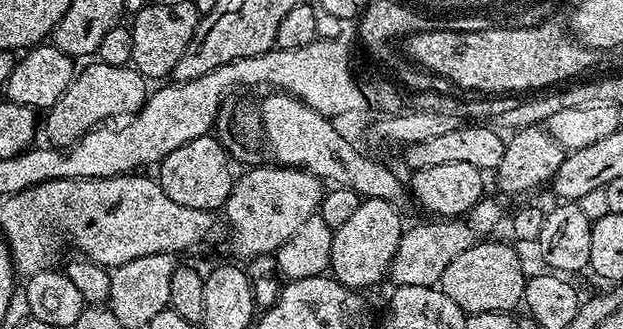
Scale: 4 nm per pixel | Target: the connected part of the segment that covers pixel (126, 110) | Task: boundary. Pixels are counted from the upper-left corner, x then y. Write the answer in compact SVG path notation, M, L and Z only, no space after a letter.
M92 61L89 67L81 66L77 70L76 76L72 79L72 84L66 89L66 93L62 93L62 97L58 97L58 101L54 101L54 105L47 108L45 117L42 119L42 135L45 135L47 142L54 147L69 147L71 143L76 143L81 139L87 131L91 131L93 127L103 124L111 115L124 115L120 117L128 117L140 110L150 94L149 80L143 75L137 73L136 68L129 65L106 65L99 61Z

